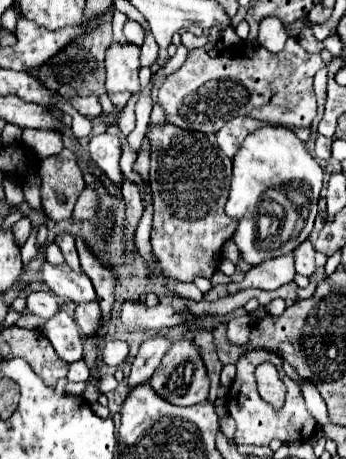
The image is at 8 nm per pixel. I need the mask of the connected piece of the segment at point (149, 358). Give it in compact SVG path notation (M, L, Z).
M154 334L154 336L148 336L140 348L138 348L138 354L132 362L132 372L130 372L130 378L128 378L128 386L134 388L138 384L144 384L152 378L154 370L160 366L164 354L170 350L170 344L174 344L168 336L164 334Z

